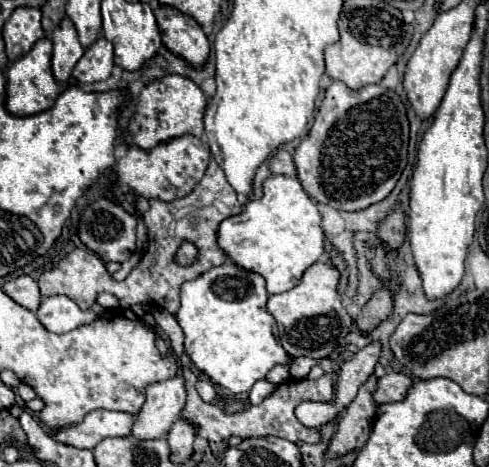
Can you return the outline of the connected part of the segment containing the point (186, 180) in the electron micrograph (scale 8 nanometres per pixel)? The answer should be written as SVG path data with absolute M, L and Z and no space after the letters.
M193 135L175 137L149 151L137 145L131 145L127 155L117 161L119 179L117 179L115 195L131 215L135 215L135 197L161 199L161 201L181 199L183 195L189 195L193 187L201 181L209 165L209 159L211 159L211 153L209 153L207 141Z

